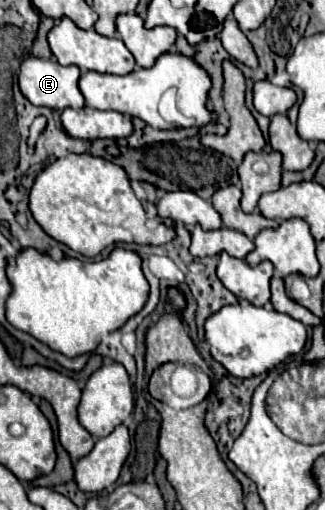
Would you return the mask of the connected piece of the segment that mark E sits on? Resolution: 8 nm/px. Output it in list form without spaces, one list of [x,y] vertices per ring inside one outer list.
[[[26,57],[20,67],[20,91],[32,105],[42,105],[50,109],[82,109],[84,107],[84,97],[78,89],[78,79],[80,79],[80,69],[74,65],[60,65],[54,59],[40,59],[40,57]]]

